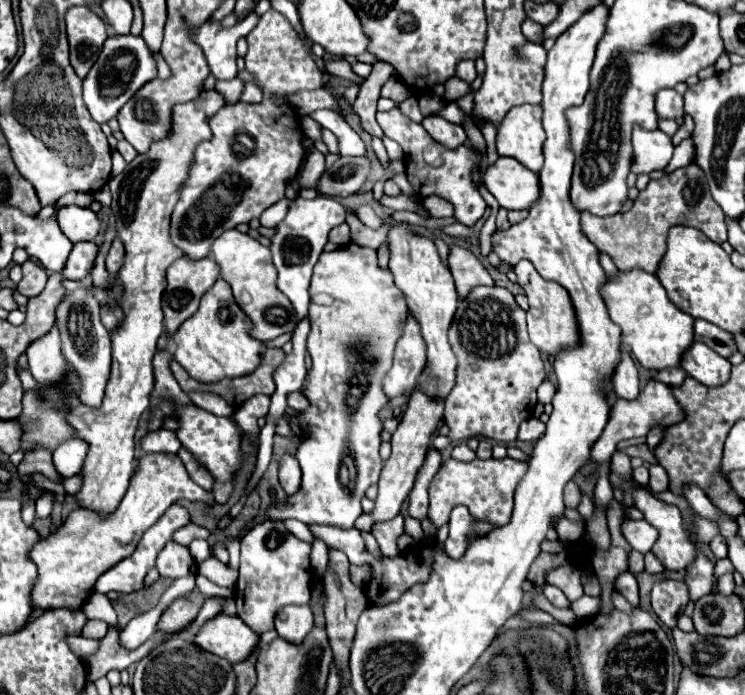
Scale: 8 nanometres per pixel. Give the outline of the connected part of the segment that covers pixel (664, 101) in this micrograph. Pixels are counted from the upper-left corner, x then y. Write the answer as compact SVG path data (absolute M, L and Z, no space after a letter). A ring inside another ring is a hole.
M664 89L656 95L658 119L678 119L684 115L684 101L674 89Z

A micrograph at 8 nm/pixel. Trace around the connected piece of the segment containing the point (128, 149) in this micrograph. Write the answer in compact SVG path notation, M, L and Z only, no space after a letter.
M126 139L118 141L118 147L116 147L116 149L118 149L118 153L124 157L124 161L126 161L126 163L130 163L130 161L138 155L138 151L136 151L136 149L126 141Z

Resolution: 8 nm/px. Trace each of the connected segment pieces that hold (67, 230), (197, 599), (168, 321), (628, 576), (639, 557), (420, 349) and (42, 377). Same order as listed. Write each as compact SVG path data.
M76 205L62 207L58 211L58 225L72 243L92 241L100 233L98 215L92 209L82 209Z
M198 589L188 599L176 599L160 617L158 629L166 633L176 633L184 629L198 615L202 603L204 603L204 595Z
M180 257L174 265L168 267L166 271L166 277L168 277L168 287L162 295L162 311L164 311L164 325L166 325L166 331L170 335L174 335L174 331L188 319L192 317L196 311L198 311L198 305L200 305L200 299L202 295L216 283L216 279L220 277L220 265L206 257L206 259L190 259L190 257Z
M624 571L616 577L614 589L622 593L630 605L638 605L638 583L630 571Z
M635 550L630 551L630 555L628 555L628 569L632 573L644 571L644 555Z
M408 317L404 333L396 343L394 365L384 379L384 393L390 399L406 395L412 387L416 387L416 381L424 371L424 367L426 367L426 345L424 339L420 337L418 323L414 321L414 317Z
M56 325L26 349L28 367L38 385L54 385L62 381L66 361L60 353L60 331Z

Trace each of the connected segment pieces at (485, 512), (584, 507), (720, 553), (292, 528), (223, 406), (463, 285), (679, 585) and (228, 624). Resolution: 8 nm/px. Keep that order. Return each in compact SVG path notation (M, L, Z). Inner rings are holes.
M510 457L504 459L474 459L474 461L456 461L448 459L434 475L430 483L430 511L428 517L432 519L434 527L442 527L456 505L466 505L472 511L476 521L490 523L494 527L506 525L514 505L514 491L524 477L528 461L516 461Z
M582 495L582 503L580 503L580 507L578 507L578 513L580 513L586 521L590 521L590 519L594 517L594 511L596 511L596 507L594 507L592 499L586 497L586 495Z
M722 535L714 537L714 539L710 541L710 549L712 549L712 553L714 553L716 557L726 557L726 553L728 553L728 545L726 545L726 543L728 543L728 541L724 541Z
M288 519L288 521L284 521L284 525L286 525L286 529L288 529L294 537L298 537L300 541L308 541L308 543L312 543L312 541L314 541L314 535L310 533L308 525L304 525L302 521Z
M192 393L190 395L190 399L194 401L194 405L198 405L200 409L206 409L206 411L210 411L210 413L214 413L214 415L224 415L224 417L230 417L234 411L232 411L232 407L224 401L224 399L220 399L220 397L214 397L214 395L200 395L200 393Z
M456 243L450 245L448 265L450 265L450 271L454 275L456 291L458 291L458 299L460 301L464 301L466 295L478 285L494 285L494 279L490 277L488 269L466 247L460 247Z
M664 580L657 582L652 589L652 607L668 629L676 627L678 617L684 613L688 601L690 593L686 581Z
M216 615L200 629L194 643L230 663L240 663L254 653L260 643L260 635L252 633L240 617Z

